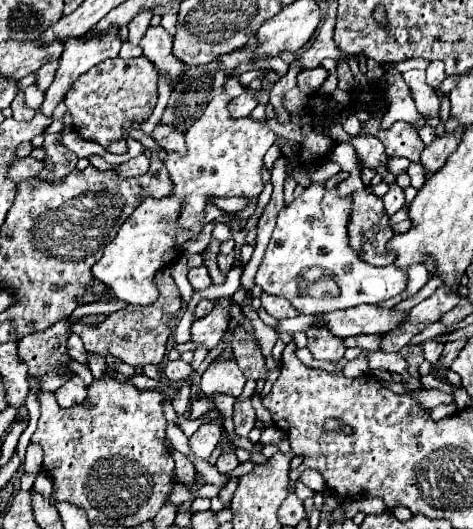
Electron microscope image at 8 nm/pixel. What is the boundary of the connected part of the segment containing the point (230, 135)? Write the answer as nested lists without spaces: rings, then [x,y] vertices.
[[[218,94],[202,118],[198,118],[186,132],[188,154],[180,156],[168,152],[164,166],[174,182],[174,192],[168,198],[146,198],[132,216],[122,224],[118,236],[104,248],[104,256],[94,264],[92,274],[104,282],[112,294],[134,306],[150,306],[160,296],[154,284],[158,270],[168,268],[182,252],[186,240],[202,232],[202,216],[210,196],[248,196],[262,192],[260,170],[266,150],[276,142],[276,134],[268,124],[252,118],[234,118],[228,112],[228,94]]]

